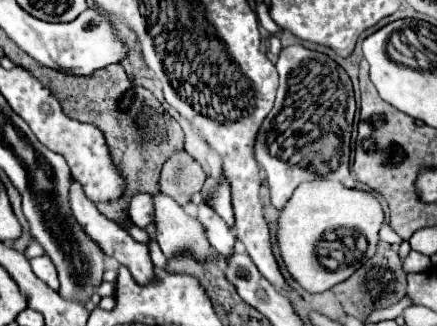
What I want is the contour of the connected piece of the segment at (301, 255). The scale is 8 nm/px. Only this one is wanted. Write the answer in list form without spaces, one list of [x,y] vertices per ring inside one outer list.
[[[315,179],[301,183],[287,201],[287,205],[279,211],[279,219],[277,219],[277,245],[289,275],[309,293],[323,293],[333,285],[345,281],[355,267],[341,267],[339,271],[333,273],[327,271],[315,259],[317,243],[321,241],[325,231],[337,227],[349,227],[361,233],[369,241],[367,257],[373,257],[379,239],[379,229],[383,225],[383,217],[385,215],[379,201],[367,191],[347,189],[339,181],[329,181],[329,179]]]

